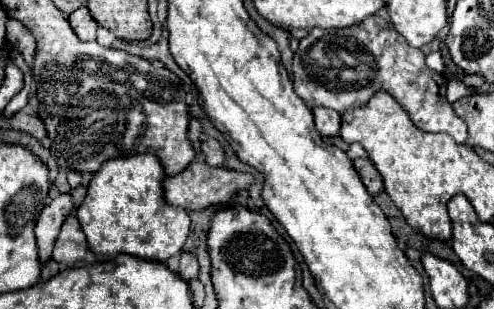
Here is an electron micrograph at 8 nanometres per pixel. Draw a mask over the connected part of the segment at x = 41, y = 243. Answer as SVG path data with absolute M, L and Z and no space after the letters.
M68 193L56 195L50 205L46 205L36 221L34 235L36 235L36 245L38 245L38 259L46 263L50 259L50 253L54 249L54 241L58 237L58 229L62 227L62 221L70 215L72 211L72 197Z

